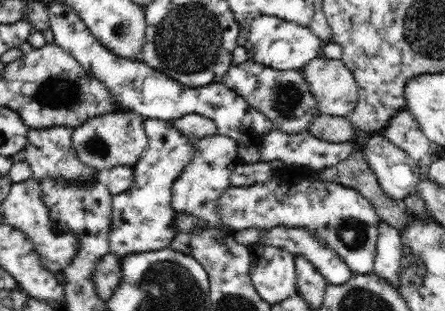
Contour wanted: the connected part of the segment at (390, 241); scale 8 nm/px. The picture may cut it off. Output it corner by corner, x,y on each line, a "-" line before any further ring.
378,223
378,238
376,256
373,264
373,274
388,281
396,289
400,287
400,272
402,271
403,244
400,230
390,224

